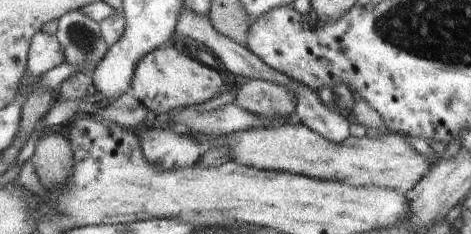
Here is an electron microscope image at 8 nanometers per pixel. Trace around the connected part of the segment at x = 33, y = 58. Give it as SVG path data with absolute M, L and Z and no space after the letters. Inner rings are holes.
M38 31L29 42L26 66L29 76L43 76L58 64L64 62L64 52L60 48L58 37Z

